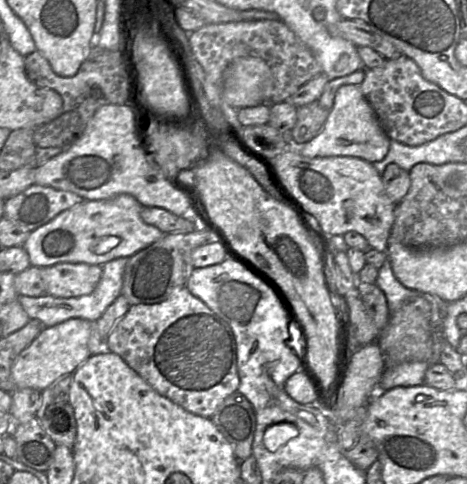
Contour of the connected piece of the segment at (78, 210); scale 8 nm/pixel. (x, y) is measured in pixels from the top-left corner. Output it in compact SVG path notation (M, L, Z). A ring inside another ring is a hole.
M119 194L103 200L85 200L32 231L22 246L29 255L31 266L35 267L64 262L103 266L119 257L131 257L165 235L142 220L142 208L140 202L130 194Z

